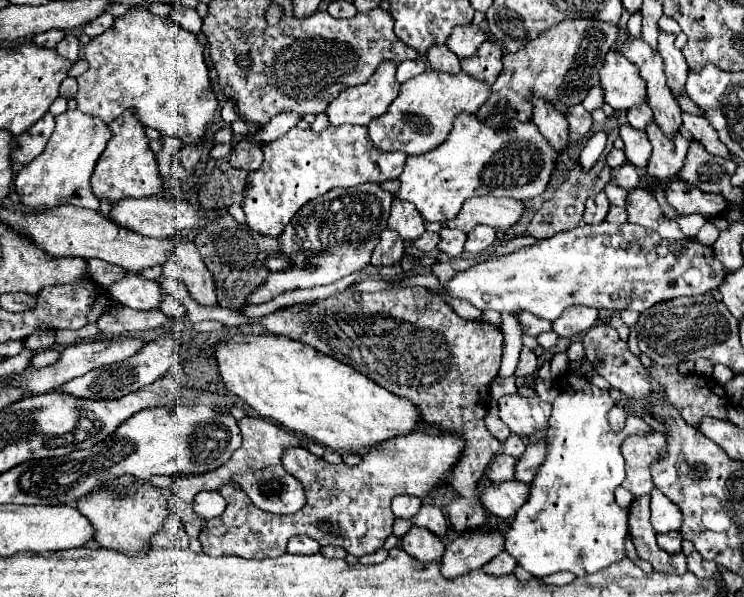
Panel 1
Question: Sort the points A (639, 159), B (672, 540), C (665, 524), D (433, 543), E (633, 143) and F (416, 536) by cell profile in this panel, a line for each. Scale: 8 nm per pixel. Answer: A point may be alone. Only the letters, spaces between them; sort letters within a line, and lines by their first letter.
A E
B
C
D F

